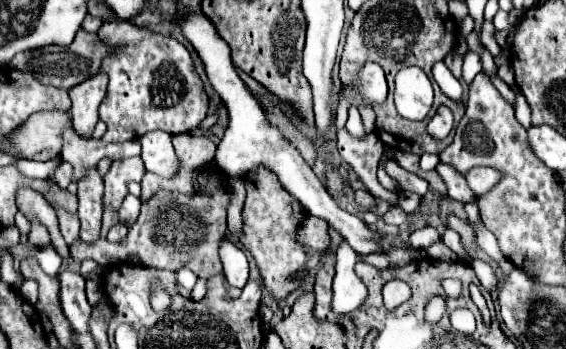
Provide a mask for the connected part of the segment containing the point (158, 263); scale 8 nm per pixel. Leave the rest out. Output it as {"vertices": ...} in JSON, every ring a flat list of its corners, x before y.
{"vertices":[[223,184,219,192,213,196,201,196,195,194,187,202,177,200,177,194,171,192,159,192,155,198,145,202,141,206,141,214,137,222,129,228,129,236,119,242,111,244,107,240,99,240,95,244,81,242,71,246,71,258,75,262,83,260,95,260,101,266,123,262,129,254,139,254,143,266,153,268,167,268,177,270,181,266,187,266,201,278,211,278,215,274,221,274,221,260,219,260,219,240,225,236,227,230,227,206,229,206,229,188]]}

